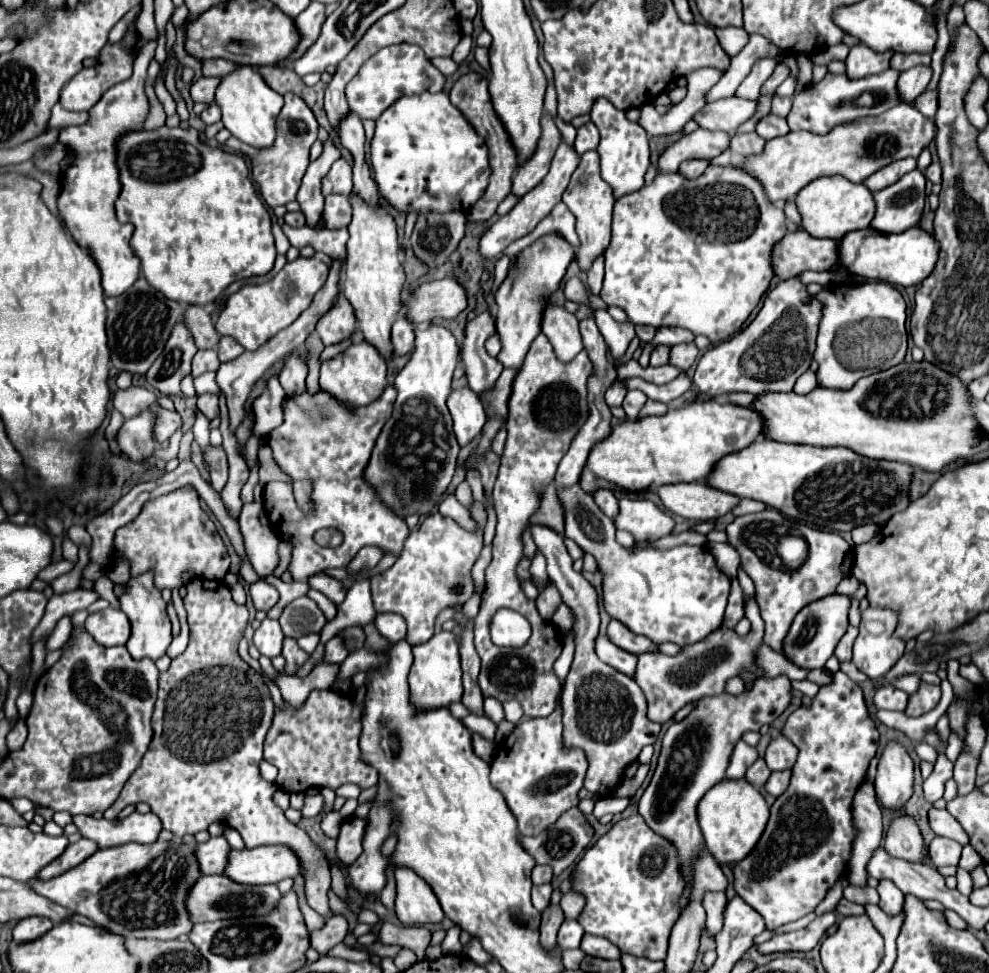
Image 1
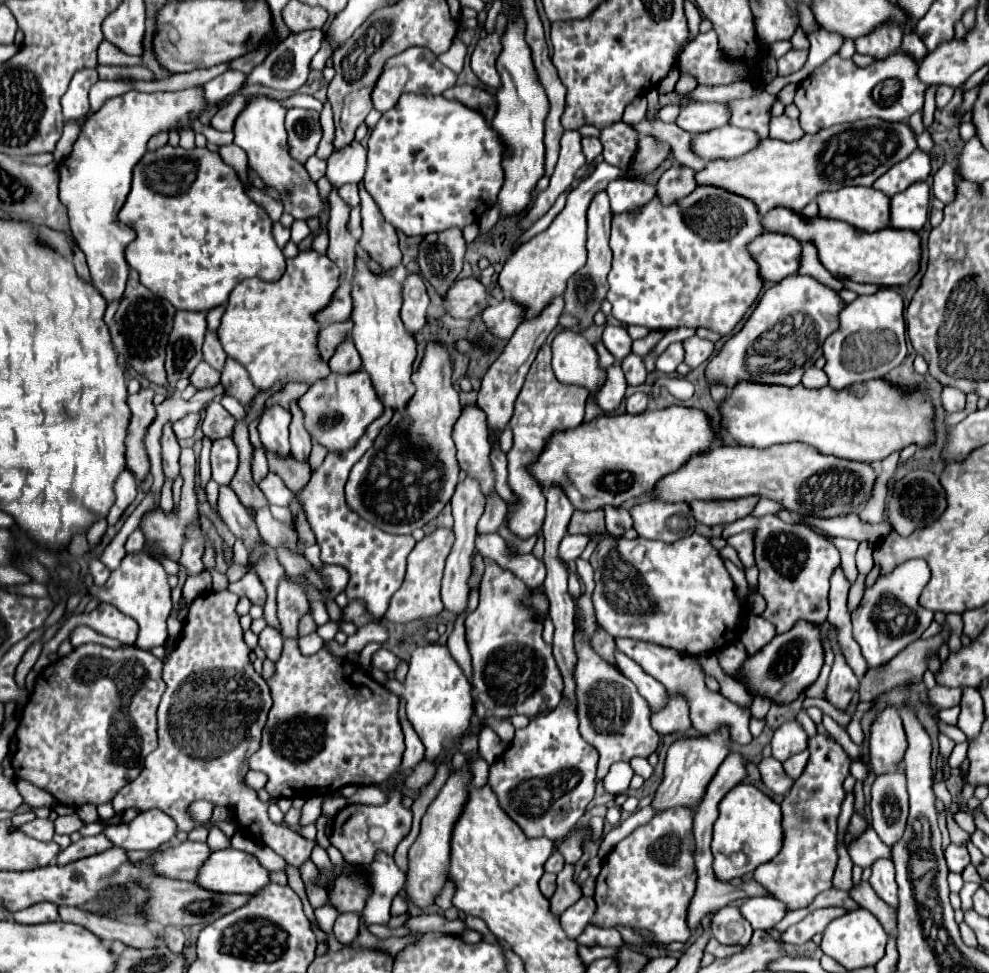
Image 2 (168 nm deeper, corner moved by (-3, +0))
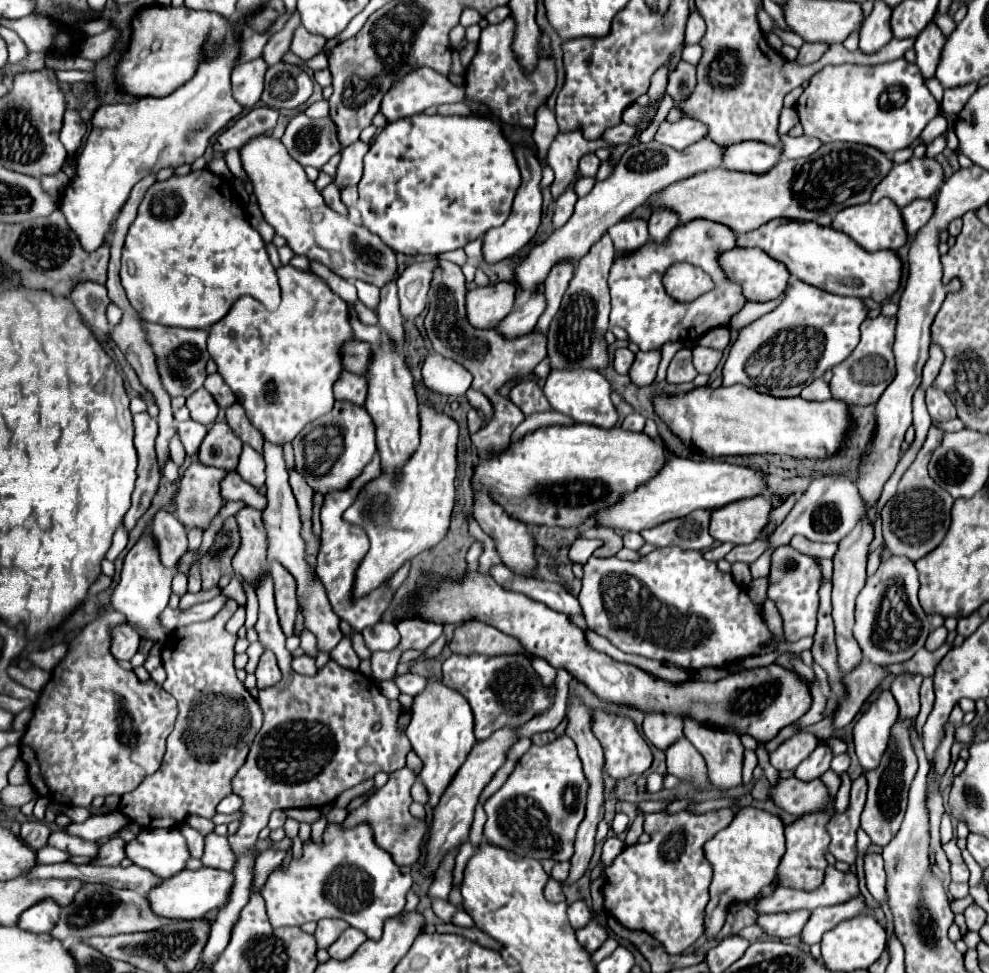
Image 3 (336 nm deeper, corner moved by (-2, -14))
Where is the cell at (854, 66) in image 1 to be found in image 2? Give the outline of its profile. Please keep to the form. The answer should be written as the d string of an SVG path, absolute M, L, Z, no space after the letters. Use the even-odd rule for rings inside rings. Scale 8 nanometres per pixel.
M884 26L884 30L876 30L876 34L868 34L868 38L854 40L856 52L872 56L874 60L884 60L898 52L902 36L904 30L900 26Z

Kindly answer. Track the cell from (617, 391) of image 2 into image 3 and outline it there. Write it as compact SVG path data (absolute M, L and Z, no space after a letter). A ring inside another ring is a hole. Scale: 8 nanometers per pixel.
M559 412L535 413L525 418L525 420L513 432L511 440L519 440L519 436L523 436L525 432L531 432L541 426L549 426L553 424L571 426L575 424L572 418L566 417Z

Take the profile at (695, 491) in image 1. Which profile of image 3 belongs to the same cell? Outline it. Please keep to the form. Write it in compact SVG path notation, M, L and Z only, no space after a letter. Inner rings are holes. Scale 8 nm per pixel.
M767 496L743 498L713 510L709 532L717 542L751 544L767 526L769 512L771 500Z

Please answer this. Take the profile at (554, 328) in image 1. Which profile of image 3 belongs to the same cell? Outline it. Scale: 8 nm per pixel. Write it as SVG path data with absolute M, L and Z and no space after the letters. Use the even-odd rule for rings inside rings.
M577 368L575 372L551 370L543 384L543 394L555 412L561 412L561 414L573 418L575 422L585 422L585 424L591 424L597 428L611 430L611 428L615 428L615 424L619 420L617 410L611 402L611 386L601 372L585 370L585 368Z

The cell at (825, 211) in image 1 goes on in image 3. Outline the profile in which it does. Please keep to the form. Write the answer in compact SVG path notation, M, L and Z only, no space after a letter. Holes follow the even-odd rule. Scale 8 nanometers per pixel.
M881 198L877 204L867 202L867 204L855 206L855 208L845 208L843 212L839 212L835 216L831 226L835 230L845 232L847 236L851 236L861 248L865 248L869 252L875 252L875 250L893 250L893 252L897 252L907 242L907 230L905 230L901 210L889 198Z

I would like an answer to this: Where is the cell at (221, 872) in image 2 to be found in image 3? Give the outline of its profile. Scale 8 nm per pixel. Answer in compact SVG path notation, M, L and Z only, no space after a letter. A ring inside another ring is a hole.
M201 868L201 870L183 870L167 880L161 880L155 888L151 888L145 898L151 906L151 910L157 916L177 920L177 918L199 918L205 916L217 908L221 908L227 902L227 892L231 888L233 876L225 870L215 868Z

